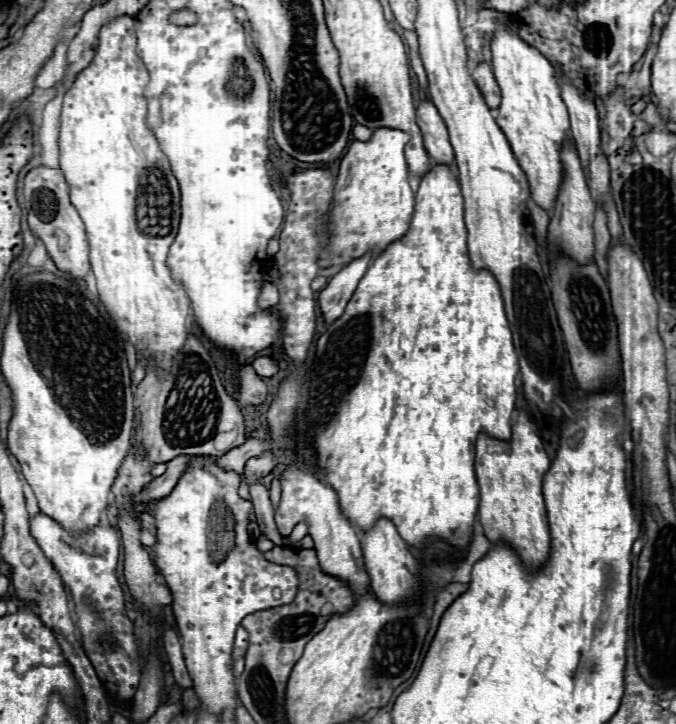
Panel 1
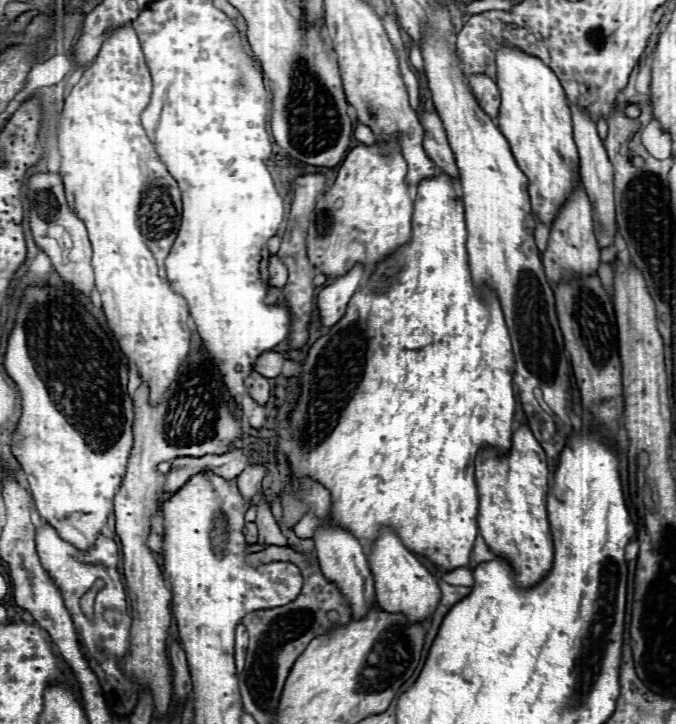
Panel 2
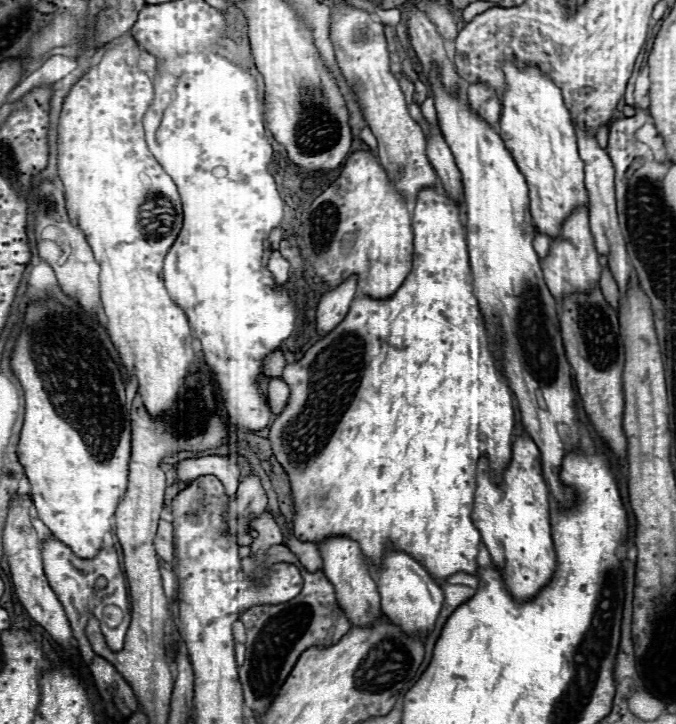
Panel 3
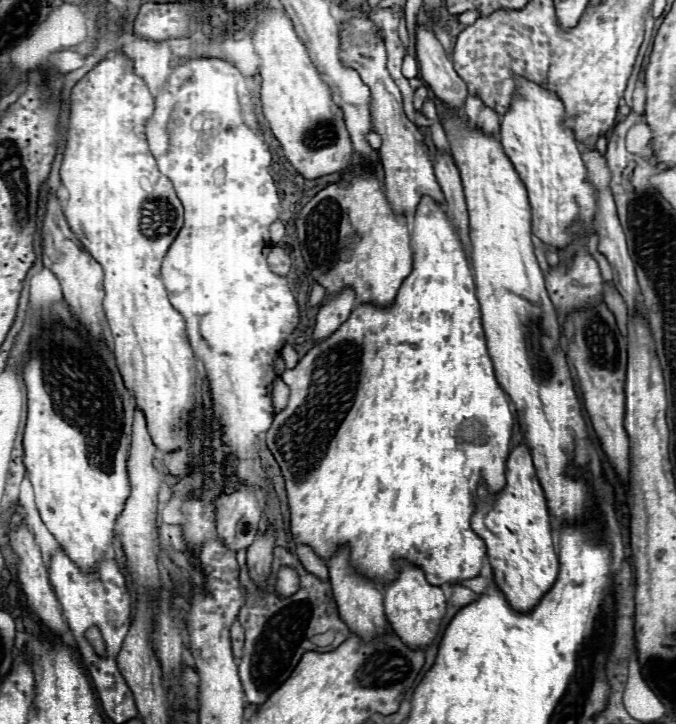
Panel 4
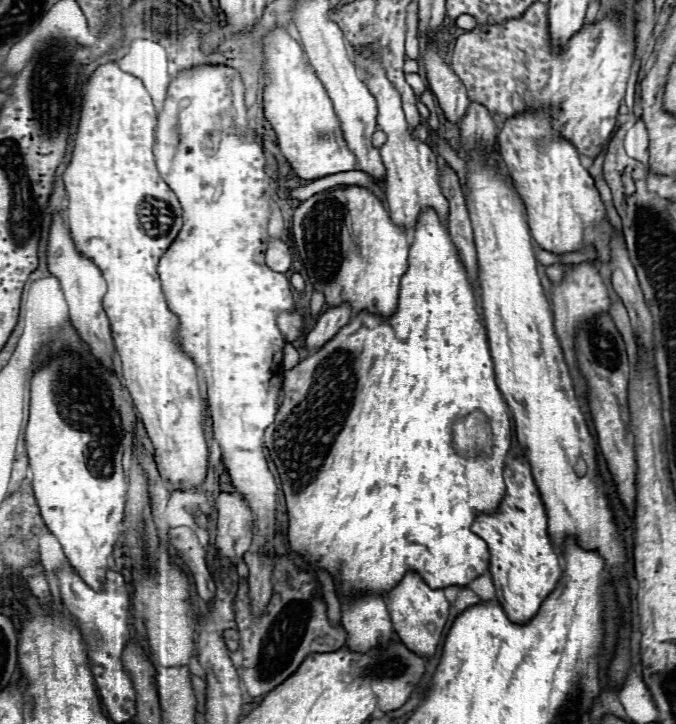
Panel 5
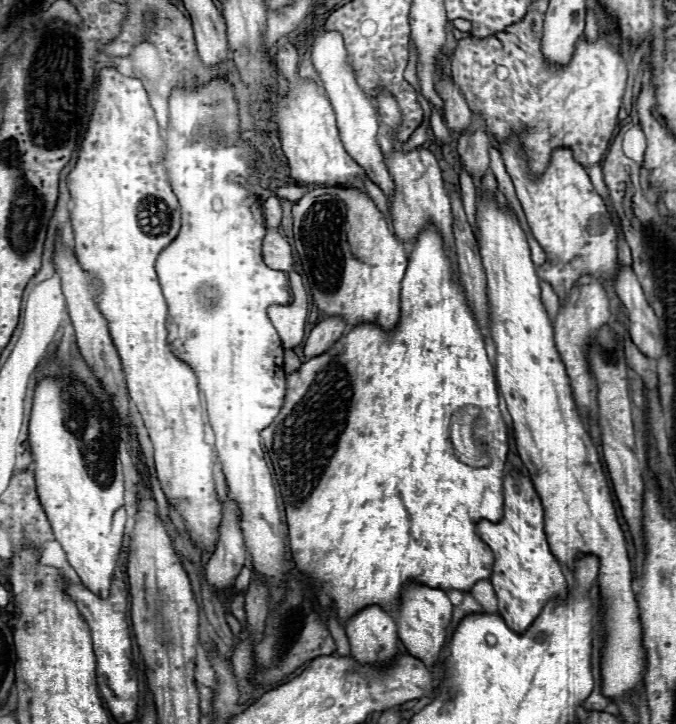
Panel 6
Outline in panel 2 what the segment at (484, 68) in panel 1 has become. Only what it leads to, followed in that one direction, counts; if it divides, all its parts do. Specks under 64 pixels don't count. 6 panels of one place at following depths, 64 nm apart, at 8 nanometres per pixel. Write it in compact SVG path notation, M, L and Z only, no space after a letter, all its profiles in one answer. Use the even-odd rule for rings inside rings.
M472 74L468 78L468 82L470 82L470 88L474 90L480 106L494 118L500 108L500 90L498 90L496 82L486 74Z

